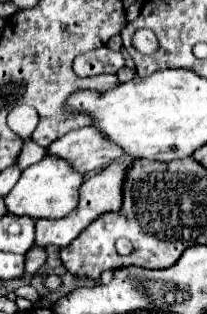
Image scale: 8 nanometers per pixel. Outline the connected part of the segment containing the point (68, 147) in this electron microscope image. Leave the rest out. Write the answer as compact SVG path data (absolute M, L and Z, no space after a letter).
M88 126L88 128L68 132L66 136L54 140L46 148L46 154L64 158L68 164L74 166L74 170L78 170L78 174L88 176L94 170L98 172L106 168L110 162L120 158L124 152L118 146L104 142L98 130Z

